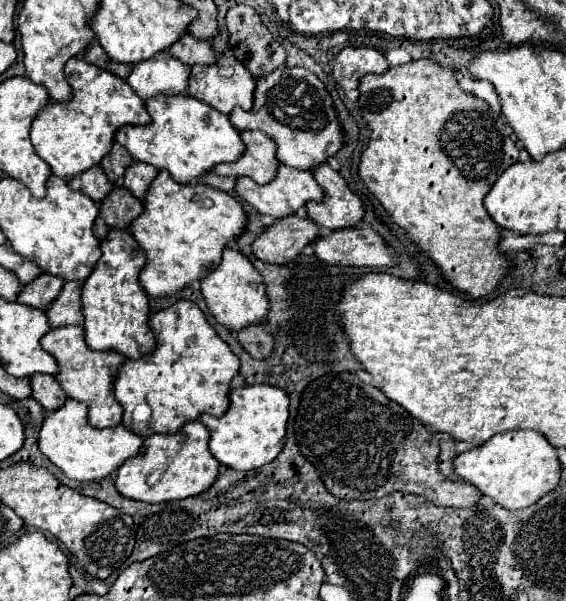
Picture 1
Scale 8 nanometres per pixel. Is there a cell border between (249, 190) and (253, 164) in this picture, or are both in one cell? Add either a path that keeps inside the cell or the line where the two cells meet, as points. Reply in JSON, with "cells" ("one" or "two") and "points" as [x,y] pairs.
{"cells":"two","points":[[237,178],[248,176],[256,181],[256,183],[265,185],[274,179],[281,164]]}

